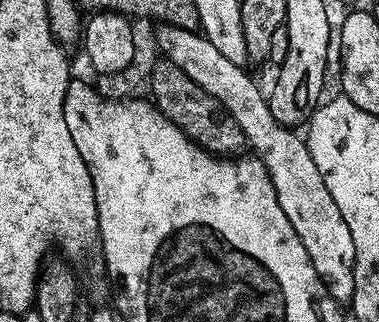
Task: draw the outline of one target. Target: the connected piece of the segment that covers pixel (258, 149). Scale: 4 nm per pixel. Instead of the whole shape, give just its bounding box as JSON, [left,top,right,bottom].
[155,23,355,306]

